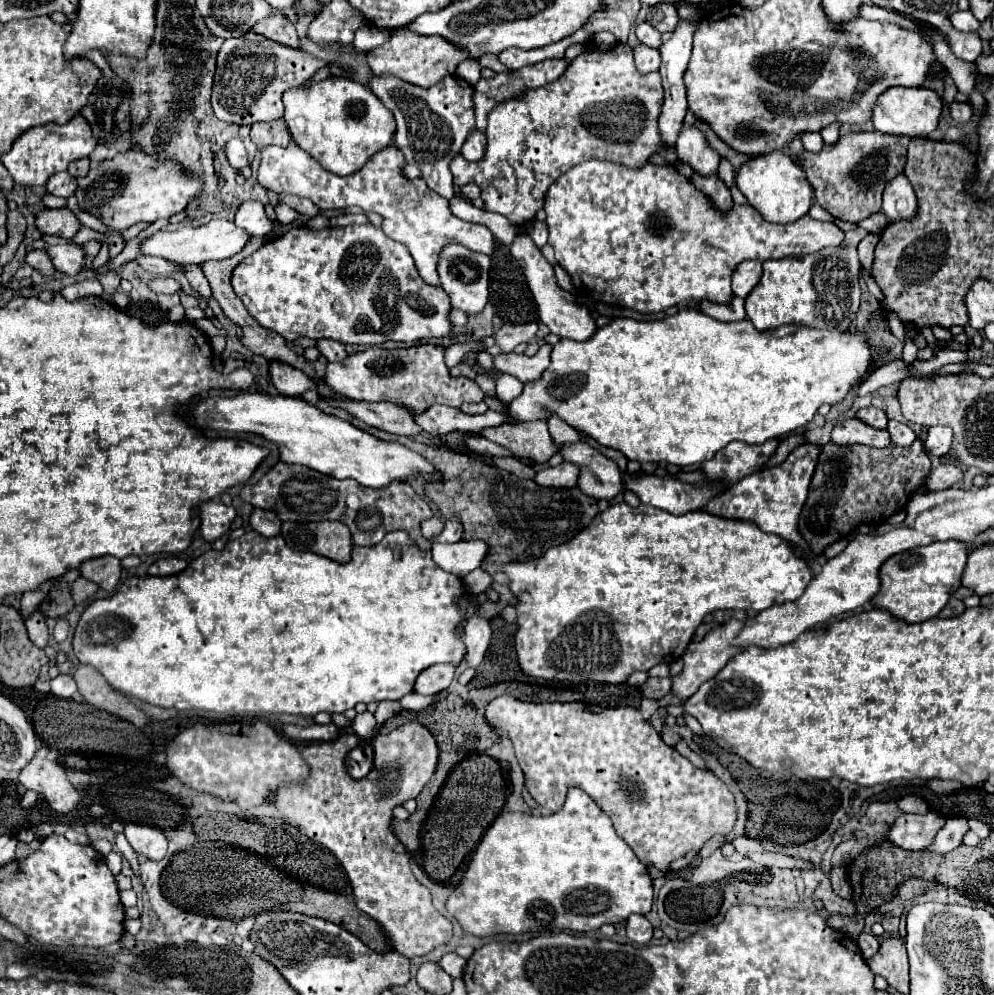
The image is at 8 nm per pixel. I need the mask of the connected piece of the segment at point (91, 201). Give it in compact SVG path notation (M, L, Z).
M135 149L129 153L117 153L113 159L93 167L85 177L77 179L77 185L75 197L81 211L99 217L111 231L123 231L139 221L153 223L157 219L169 219L183 211L203 187L199 179L183 173L175 161L157 163L153 155Z

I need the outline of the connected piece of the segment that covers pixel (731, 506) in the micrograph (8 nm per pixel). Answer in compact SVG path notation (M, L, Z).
M803 443L795 447L783 463L771 469L757 471L757 475L747 475L745 479L741 479L741 483L735 483L733 487L729 487L725 495L717 495L717 499L711 499L705 505L705 511L725 517L725 519L747 519L749 523L757 523L757 527L761 527L761 531L765 533L775 533L787 541L797 543L797 547L817 567L823 566L828 559L823 553L815 555L809 551L807 542L799 535L798 527L799 513L801 513L801 507L805 505L809 483L811 483L819 453L821 453L821 445L815 445L815 443Z

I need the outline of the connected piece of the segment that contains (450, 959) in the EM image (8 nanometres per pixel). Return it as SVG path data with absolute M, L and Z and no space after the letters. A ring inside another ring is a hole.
M445 953L445 955L441 957L441 961L439 961L439 965L441 965L451 977L461 977L465 963L467 963L467 959L459 957L457 953Z

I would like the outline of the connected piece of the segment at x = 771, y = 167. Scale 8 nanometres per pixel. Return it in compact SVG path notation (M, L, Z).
M773 151L743 163L735 175L735 185L747 197L749 205L755 207L769 223L793 223L813 205L811 183L807 181L801 167L797 167L783 151Z

